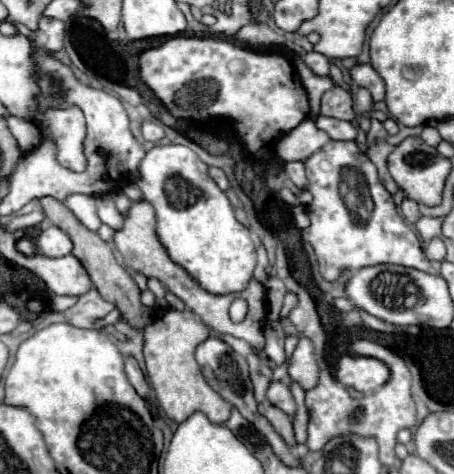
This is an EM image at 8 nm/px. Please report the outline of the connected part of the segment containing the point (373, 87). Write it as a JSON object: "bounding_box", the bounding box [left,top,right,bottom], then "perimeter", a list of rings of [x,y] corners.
{"bounding_box":[351,64,385,102],"perimeter":[[[359,64],[351,70],[351,80],[357,86],[363,86],[371,92],[375,102],[381,102],[385,98],[385,82],[383,78],[375,72],[375,68],[371,64]]]}

